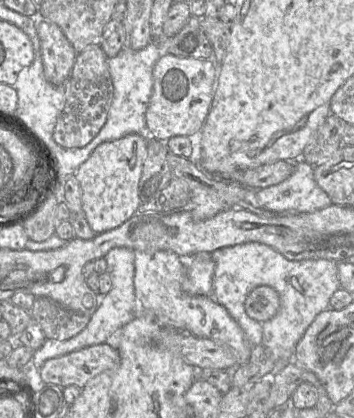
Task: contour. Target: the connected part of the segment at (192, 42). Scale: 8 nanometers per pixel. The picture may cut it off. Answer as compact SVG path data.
M191 18L188 24L174 37L156 40L162 53L170 53L182 58L212 59L213 48L199 25L199 19Z

